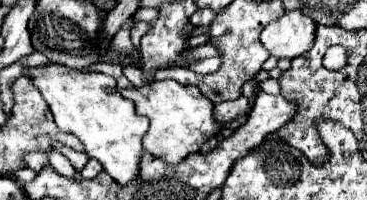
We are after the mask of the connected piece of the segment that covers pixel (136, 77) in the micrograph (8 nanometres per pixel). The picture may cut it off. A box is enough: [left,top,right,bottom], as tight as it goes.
[123,67,143,87]

